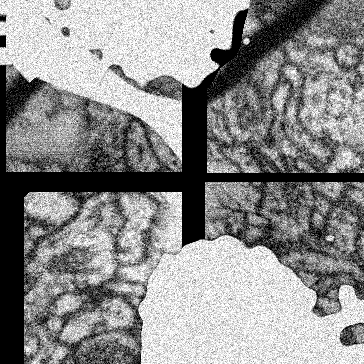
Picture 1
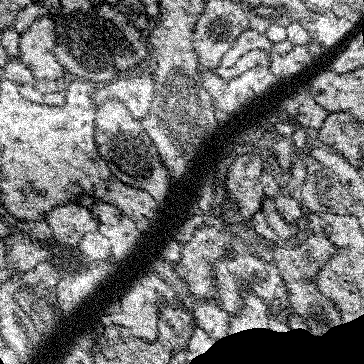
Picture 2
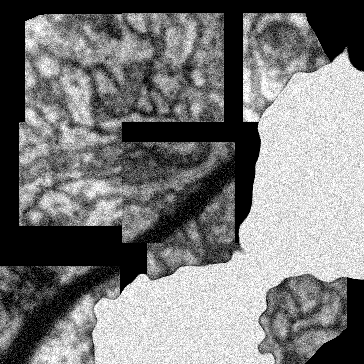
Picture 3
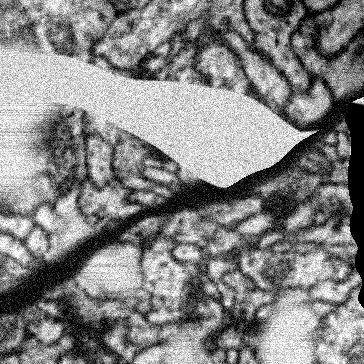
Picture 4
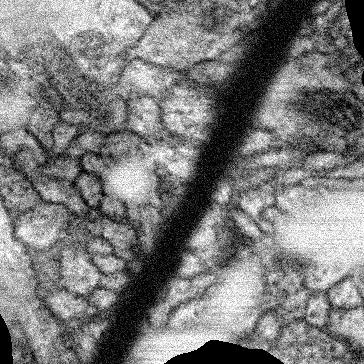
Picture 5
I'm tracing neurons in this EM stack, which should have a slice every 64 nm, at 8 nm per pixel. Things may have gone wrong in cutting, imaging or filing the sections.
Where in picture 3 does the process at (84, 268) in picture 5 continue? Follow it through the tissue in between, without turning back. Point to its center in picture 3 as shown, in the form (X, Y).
(170, 87)

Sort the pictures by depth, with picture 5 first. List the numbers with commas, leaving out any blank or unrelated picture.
5, 4, 3, 2, 1

